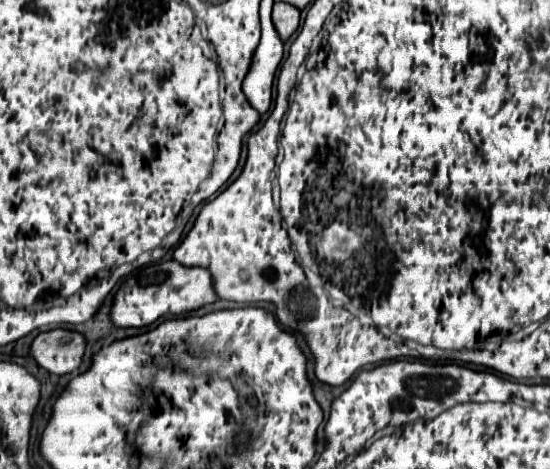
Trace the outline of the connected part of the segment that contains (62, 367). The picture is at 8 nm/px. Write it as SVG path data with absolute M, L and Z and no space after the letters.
M51 329L39 333L31 345L35 361L55 375L65 375L81 367L87 339L69 329Z

